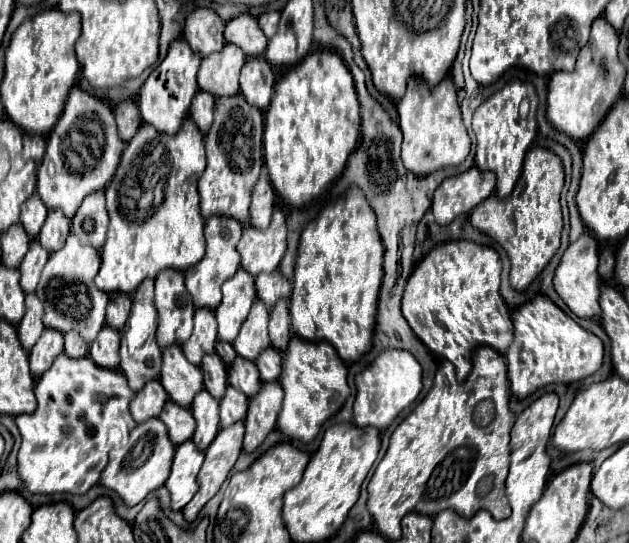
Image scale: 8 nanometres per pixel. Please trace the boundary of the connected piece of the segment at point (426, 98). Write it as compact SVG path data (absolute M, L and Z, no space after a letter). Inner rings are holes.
M411 76L407 82L407 92L399 106L399 128L403 132L403 164L409 172L417 176L429 176L447 166L459 166L467 154L471 140L461 120L461 110L457 104L457 90L451 78L443 78L435 88L427 86L425 80L417 82Z

